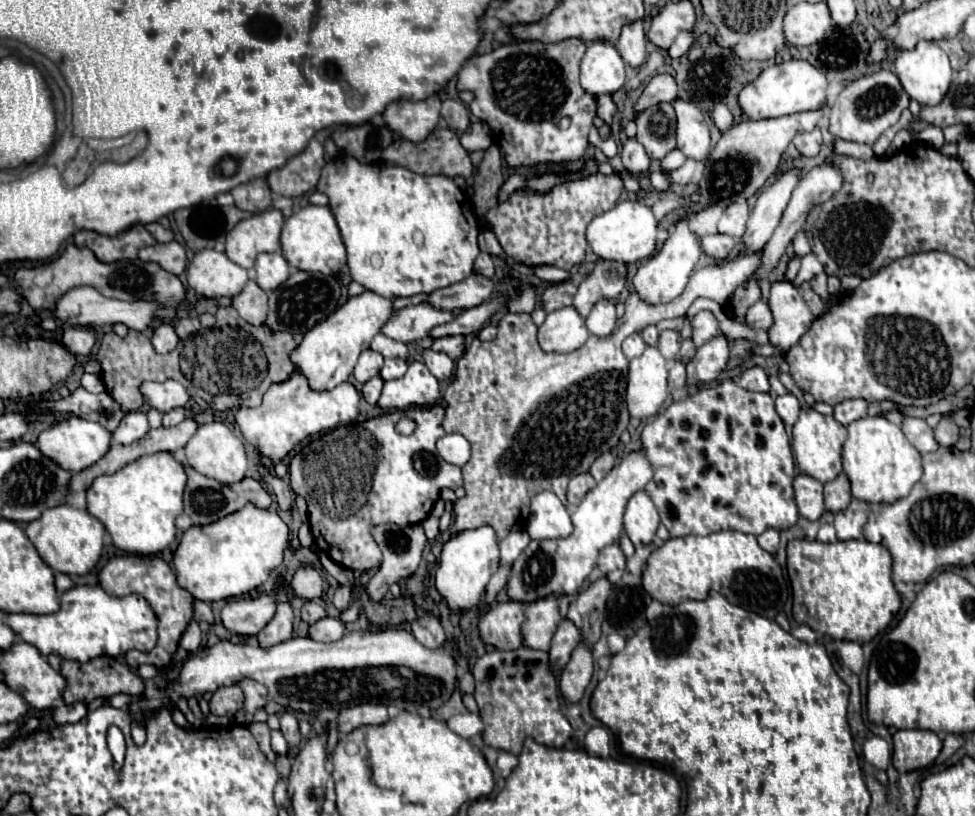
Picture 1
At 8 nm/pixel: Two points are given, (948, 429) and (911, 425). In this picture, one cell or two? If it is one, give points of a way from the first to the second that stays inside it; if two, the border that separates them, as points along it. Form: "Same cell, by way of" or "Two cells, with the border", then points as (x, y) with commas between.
Two cells, with the border (933, 428), (936, 440), (939, 442), (939, 445), (941, 447)

